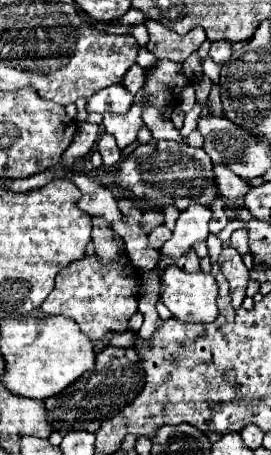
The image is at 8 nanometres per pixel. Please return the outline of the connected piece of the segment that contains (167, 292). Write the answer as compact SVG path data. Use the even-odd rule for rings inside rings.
M170 265L162 275L162 303L178 321L210 323L218 317L218 285L212 273L186 273Z

